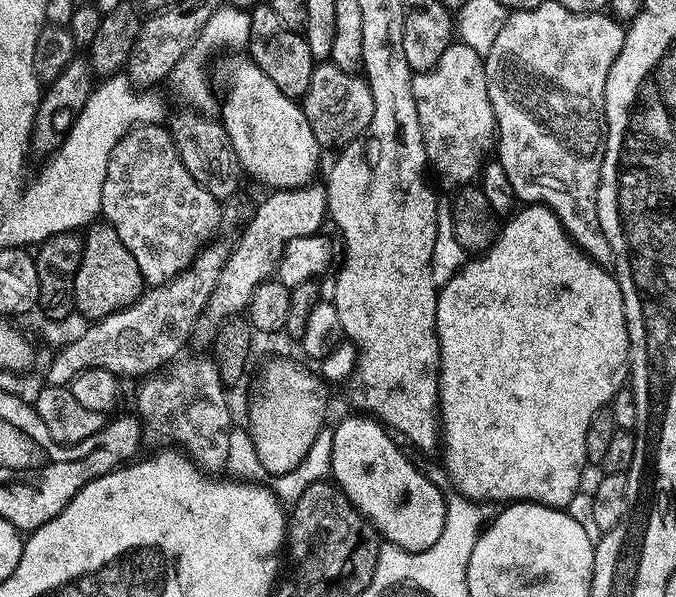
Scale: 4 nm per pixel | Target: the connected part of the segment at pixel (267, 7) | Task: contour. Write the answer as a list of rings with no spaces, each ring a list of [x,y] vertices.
[[[264,2],[256,9],[251,9],[250,34],[246,45],[247,55],[286,94],[291,100],[299,101],[306,94],[310,86],[312,71],[317,66],[317,61],[313,60],[310,54],[310,46],[306,38],[300,33],[282,26],[278,19],[278,14],[274,14],[271,3]]]

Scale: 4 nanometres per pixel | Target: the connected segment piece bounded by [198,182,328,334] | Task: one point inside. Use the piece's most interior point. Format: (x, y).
(286, 213)

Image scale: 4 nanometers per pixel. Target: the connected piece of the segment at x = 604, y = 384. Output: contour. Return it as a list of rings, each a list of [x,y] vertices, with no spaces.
[[[529,204],[521,207],[521,212],[517,211],[511,217],[512,221],[508,225],[499,229],[496,240],[491,244],[487,252],[479,253],[475,258],[469,259],[464,267],[460,268],[439,289],[436,298],[436,333],[440,339],[440,415],[442,417],[442,446],[448,450],[446,460],[448,462],[448,472],[452,475],[455,491],[467,496],[470,500],[477,502],[489,502],[488,500],[504,500],[500,502],[527,502],[530,504],[545,504],[548,508],[563,509],[570,501],[576,497],[576,493],[581,491],[580,479],[584,476],[584,468],[588,464],[586,458],[586,426],[590,426],[590,418],[599,408],[611,405],[616,396],[617,388],[625,387],[626,384],[626,349],[628,346],[628,327],[626,326],[626,310],[624,309],[624,299],[620,284],[615,275],[609,269],[603,268],[598,262],[591,260],[578,245],[572,241],[572,237],[562,226],[562,222],[557,218],[556,213],[551,208],[546,208],[542,204]]]

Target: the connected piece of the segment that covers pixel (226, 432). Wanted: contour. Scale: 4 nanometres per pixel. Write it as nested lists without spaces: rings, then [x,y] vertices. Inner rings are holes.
[[[181,354],[163,368],[149,372],[139,381],[136,408],[141,421],[160,436],[173,440],[205,470],[220,470],[232,453],[232,412],[228,409],[226,386],[211,355]]]

